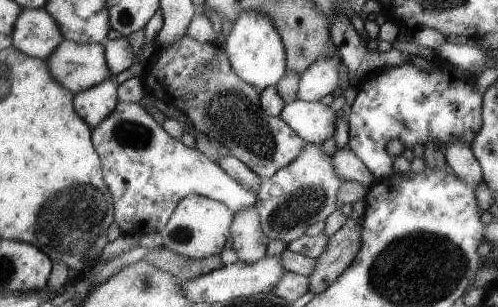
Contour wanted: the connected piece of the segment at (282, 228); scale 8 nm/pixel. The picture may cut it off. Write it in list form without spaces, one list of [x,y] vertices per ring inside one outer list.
[[[309,143],[293,162],[276,170],[271,178],[263,180],[256,191],[257,213],[261,231],[268,241],[279,239],[288,244],[300,238],[309,225],[335,211],[335,193],[339,179],[333,171],[331,157],[319,143]]]

